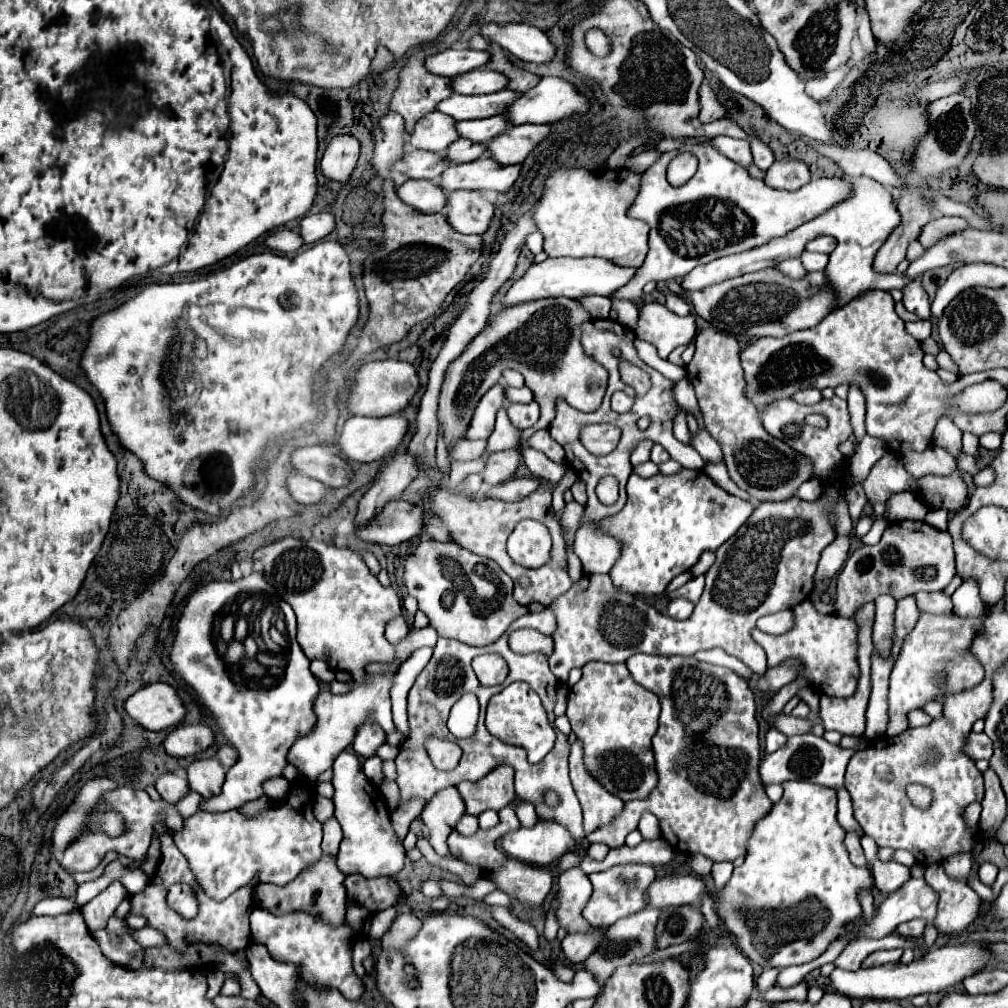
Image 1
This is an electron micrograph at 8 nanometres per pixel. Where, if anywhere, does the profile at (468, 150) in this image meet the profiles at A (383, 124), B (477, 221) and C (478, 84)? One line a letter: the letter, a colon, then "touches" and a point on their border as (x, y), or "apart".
A: apart
B: apart
C: apart

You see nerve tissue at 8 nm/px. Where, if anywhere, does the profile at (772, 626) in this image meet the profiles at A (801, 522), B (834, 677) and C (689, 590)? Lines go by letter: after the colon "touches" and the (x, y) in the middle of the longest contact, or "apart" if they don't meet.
A: touches (772, 613)
B: touches (780, 633)
C: apart

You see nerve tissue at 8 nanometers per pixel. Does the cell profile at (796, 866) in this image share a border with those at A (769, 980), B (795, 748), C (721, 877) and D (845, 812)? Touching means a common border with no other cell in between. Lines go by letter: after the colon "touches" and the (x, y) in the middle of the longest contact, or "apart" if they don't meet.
A: touches (772, 967)
B: touches (811, 782)
C: touches (727, 882)
D: touches (836, 814)

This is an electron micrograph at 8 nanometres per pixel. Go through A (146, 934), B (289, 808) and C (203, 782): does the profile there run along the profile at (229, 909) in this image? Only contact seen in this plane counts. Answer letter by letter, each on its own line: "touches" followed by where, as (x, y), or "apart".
A: touches (162, 934)
B: touches (196, 877)
C: apart

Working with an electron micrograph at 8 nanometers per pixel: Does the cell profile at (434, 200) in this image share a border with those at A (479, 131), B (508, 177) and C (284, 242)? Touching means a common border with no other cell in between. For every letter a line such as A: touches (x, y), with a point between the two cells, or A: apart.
A: apart
B: touches (441, 188)
C: apart

